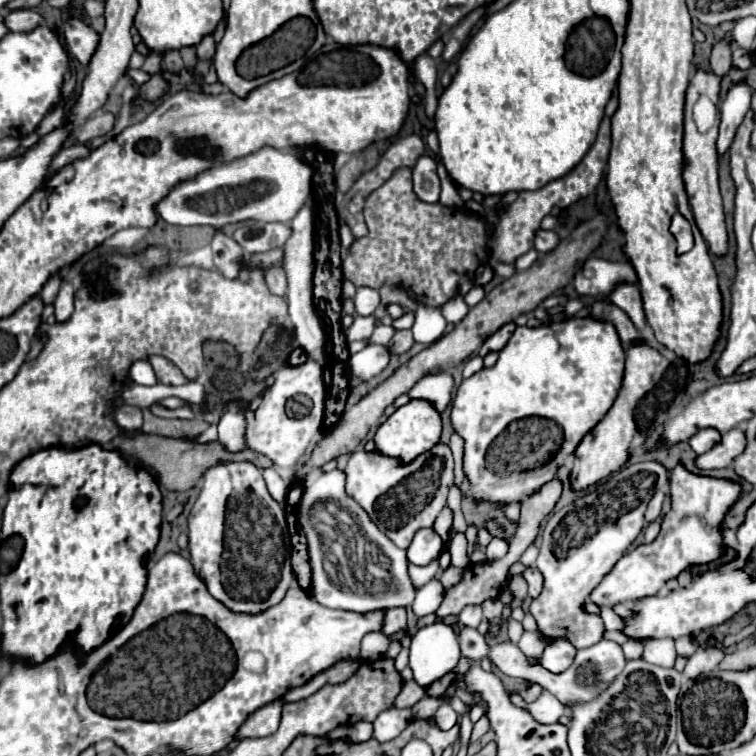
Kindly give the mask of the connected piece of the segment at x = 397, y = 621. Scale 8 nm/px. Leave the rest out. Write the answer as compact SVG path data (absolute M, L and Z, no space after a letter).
M394 609L384 615L384 627L402 627L406 629L406 611L404 609Z

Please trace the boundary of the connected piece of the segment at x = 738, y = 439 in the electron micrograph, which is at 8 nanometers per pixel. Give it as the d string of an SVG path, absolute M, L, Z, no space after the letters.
M730 429L728 433L722 435L720 443L716 443L708 453L702 453L694 459L696 467L702 471L708 469L724 469L732 463L732 459L736 455L740 455L744 451L746 439L742 435L742 429Z

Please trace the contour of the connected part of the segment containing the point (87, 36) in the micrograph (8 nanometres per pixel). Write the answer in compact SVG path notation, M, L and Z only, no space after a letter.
M72 17L64 23L64 37L66 37L70 55L76 57L82 65L88 65L92 55L96 53L100 35L90 25L86 25L82 19Z

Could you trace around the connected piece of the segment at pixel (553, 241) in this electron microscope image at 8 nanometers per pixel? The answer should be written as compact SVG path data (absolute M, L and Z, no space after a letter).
M538 231L536 239L534 239L534 247L540 251L540 253L550 253L556 249L556 245L560 243L560 237L556 231Z

